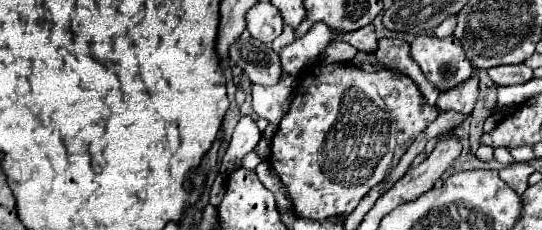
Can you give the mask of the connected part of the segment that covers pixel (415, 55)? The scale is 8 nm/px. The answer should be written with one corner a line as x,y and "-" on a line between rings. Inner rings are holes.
415,37
411,41
411,59
439,91
449,91
473,75
471,63
465,57
461,43
453,37

